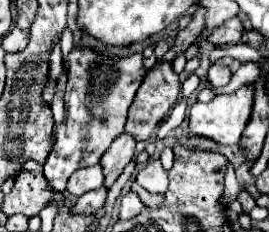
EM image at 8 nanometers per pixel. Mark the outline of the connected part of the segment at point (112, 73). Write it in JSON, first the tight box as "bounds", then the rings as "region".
{"bounds":[43,46,145,192],"region":[[[75,46],[69,52],[69,82],[65,90],[65,118],[57,126],[57,142],[43,166],[43,174],[55,190],[63,192],[69,176],[101,160],[111,142],[123,132],[127,110],[145,78],[143,54],[135,52],[125,58],[113,58],[93,48]]]}

